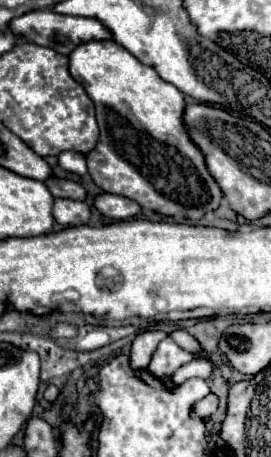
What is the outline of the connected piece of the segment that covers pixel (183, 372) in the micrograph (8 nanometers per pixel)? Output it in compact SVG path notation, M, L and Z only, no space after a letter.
M201 353L201 355L197 355L191 363L187 363L187 365L183 365L183 367L179 367L179 369L171 375L171 379L173 379L175 383L179 383L179 385L181 385L183 381L187 381L187 379L191 379L191 377L209 379L209 377L211 377L211 373L213 373L213 361Z

